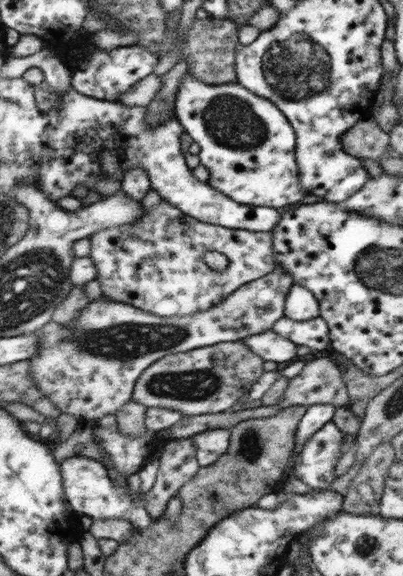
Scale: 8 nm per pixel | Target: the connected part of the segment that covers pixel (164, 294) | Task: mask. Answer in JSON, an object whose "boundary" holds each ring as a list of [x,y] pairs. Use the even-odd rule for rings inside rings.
{"boundary":[[[150,189],[139,202],[143,207],[143,215],[139,221],[134,224],[103,228],[91,234],[88,239],[92,243],[89,257],[96,265],[96,279],[99,280],[101,294],[107,300],[135,306],[156,316],[188,316],[220,304],[240,286],[270,274],[277,267],[276,255],[272,251],[274,241],[271,231],[227,229],[224,226],[200,222],[184,214],[178,207],[172,206],[154,189]],[[204,252],[220,252],[228,257],[228,271],[220,273],[218,270],[212,270],[204,262]]]}

